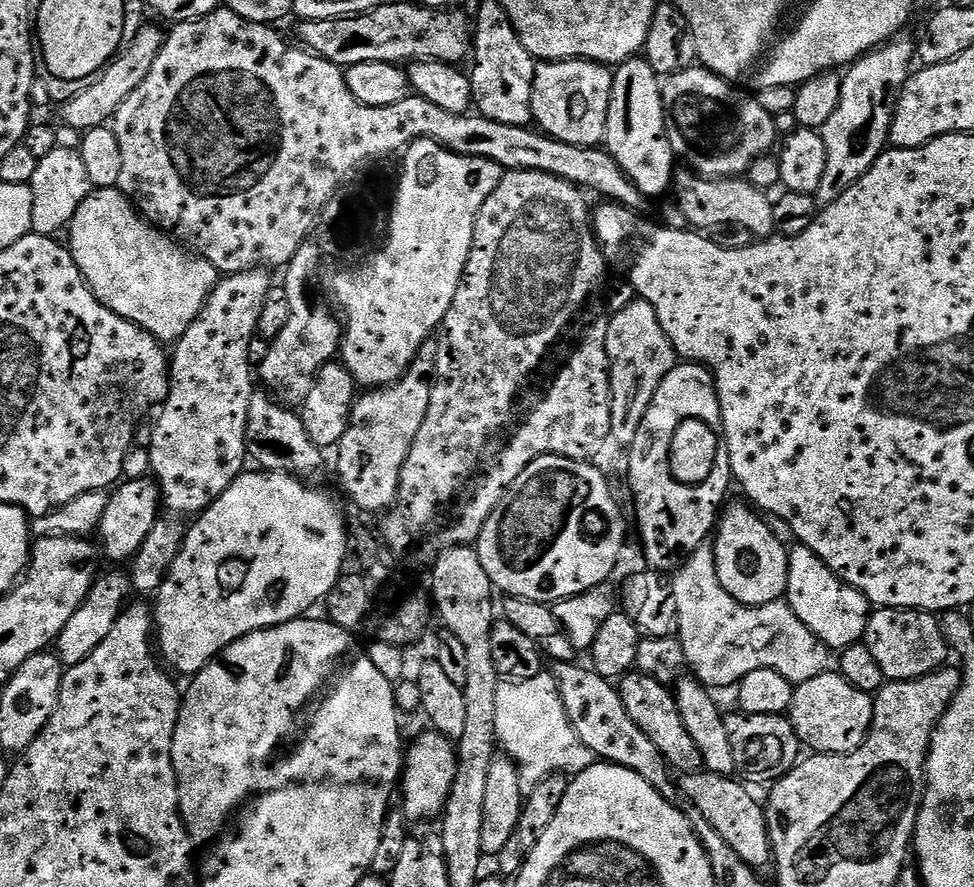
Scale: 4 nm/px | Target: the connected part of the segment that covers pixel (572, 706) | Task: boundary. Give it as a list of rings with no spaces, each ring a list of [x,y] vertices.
[[[557,663],[554,675],[572,729],[579,734],[581,742],[601,761],[621,764],[624,768],[634,770],[642,778],[646,778],[646,782],[653,784],[663,796],[675,797],[678,788],[674,780],[672,784],[673,773],[668,761],[664,759],[658,746],[654,746],[654,742],[650,742],[647,734],[636,725],[634,718],[630,718],[620,697],[619,687],[591,667],[579,668],[577,664]]]

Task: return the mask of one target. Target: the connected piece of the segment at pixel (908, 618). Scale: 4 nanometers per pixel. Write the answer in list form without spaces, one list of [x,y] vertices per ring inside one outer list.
[[[876,608],[869,615],[863,643],[868,645],[889,681],[917,680],[949,663],[950,647],[941,621],[919,608]]]

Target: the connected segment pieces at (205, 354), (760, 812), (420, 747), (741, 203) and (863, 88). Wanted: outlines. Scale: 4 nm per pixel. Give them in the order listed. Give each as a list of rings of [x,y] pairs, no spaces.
[[[255,268],[245,272],[234,272],[217,279],[216,289],[209,294],[208,300],[204,303],[204,308],[198,314],[196,321],[186,330],[186,334],[182,334],[180,340],[175,341],[176,353],[173,351],[170,356],[168,398],[159,409],[158,415],[160,417],[157,418],[156,425],[152,428],[152,469],[150,469],[151,475],[159,483],[163,507],[167,511],[168,508],[172,511],[169,513],[184,514],[180,512],[192,512],[191,514],[199,514],[203,512],[234,483],[241,472],[245,471],[246,464],[244,464],[244,460],[246,461],[248,456],[248,415],[250,414],[250,398],[254,391],[254,385],[252,385],[254,366],[250,362],[248,351],[250,350],[252,337],[257,335],[260,326],[262,306],[266,306],[266,298],[272,287],[274,287],[274,280],[271,280],[267,275],[271,276],[265,269]]]
[[[699,770],[692,772],[678,788],[685,792],[696,806],[696,812],[704,816],[718,834],[722,834],[727,851],[735,859],[747,864],[753,870],[761,870],[773,863],[772,839],[768,837],[768,817],[763,803],[760,804],[743,788],[745,785],[732,776],[720,776],[717,772]]]
[[[428,730],[425,736],[420,736],[413,742],[409,752],[407,749],[400,779],[400,792],[403,792],[400,806],[409,825],[414,826],[419,820],[439,817],[443,813],[455,782],[456,769],[457,745],[441,732]]]
[[[687,174],[675,181],[674,193],[680,203],[680,212],[689,220],[691,227],[696,230],[702,228],[728,228],[733,224],[736,228],[745,228],[753,232],[753,237],[767,238],[776,232],[774,226],[774,200],[765,189],[756,188],[747,178],[729,178],[727,180],[710,180],[697,178]]]
[[[901,34],[847,65],[842,76],[842,98],[838,98],[838,106],[826,126],[819,129],[822,142],[826,142],[826,170],[822,174],[822,186],[818,186],[815,194],[821,205],[830,205],[846,194],[889,147],[892,115],[896,113],[900,91],[914,71],[912,60],[914,64],[917,56],[917,41]]]

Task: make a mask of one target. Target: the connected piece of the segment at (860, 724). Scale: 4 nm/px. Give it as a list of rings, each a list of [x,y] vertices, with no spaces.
[[[826,670],[806,682],[795,685],[790,719],[796,736],[801,745],[812,747],[811,751],[816,754],[827,754],[829,752],[853,752],[862,746],[864,739],[872,730],[872,720],[876,717],[876,705],[869,693],[858,690],[848,679],[840,675],[839,671]]]

